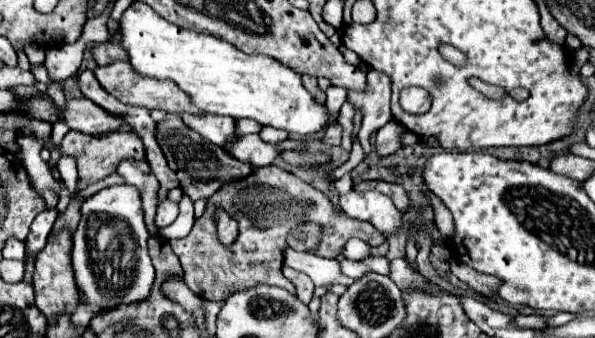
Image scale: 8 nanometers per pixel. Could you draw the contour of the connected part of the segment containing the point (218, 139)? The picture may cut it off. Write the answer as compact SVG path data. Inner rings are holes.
M182 112L182 120L192 130L200 132L208 142L218 144L218 146L224 146L226 138L234 136L234 120L230 120L230 116Z

